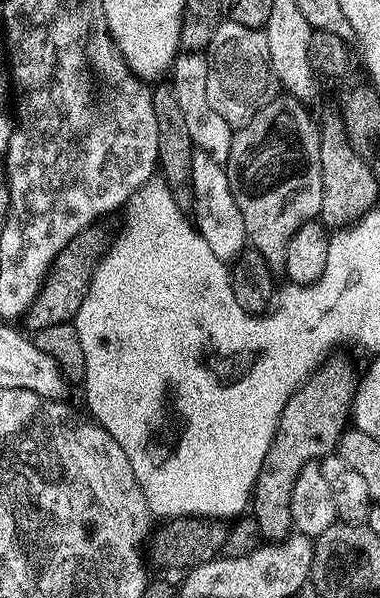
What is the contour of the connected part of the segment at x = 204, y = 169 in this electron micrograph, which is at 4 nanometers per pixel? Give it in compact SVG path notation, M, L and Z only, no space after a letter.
M196 150L193 157L193 201L195 228L199 230L201 237L205 237L209 249L213 249L213 257L224 261L238 259L239 254L248 246L245 221L241 221L241 209L237 209L226 166L201 150Z

